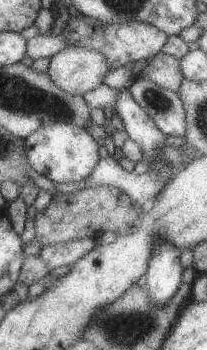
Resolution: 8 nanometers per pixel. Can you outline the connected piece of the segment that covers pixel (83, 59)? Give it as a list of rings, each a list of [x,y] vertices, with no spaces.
[[[69,45],[52,58],[50,77],[66,93],[85,96],[98,89],[112,70],[99,50]]]

